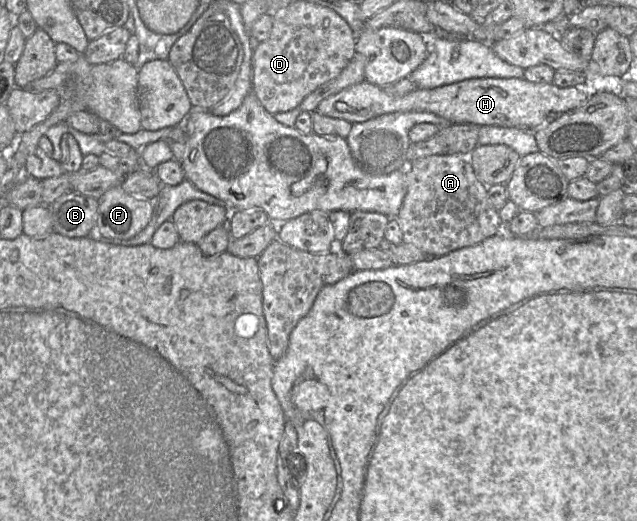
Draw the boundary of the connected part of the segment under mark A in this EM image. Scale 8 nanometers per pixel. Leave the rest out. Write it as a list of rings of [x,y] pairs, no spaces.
[[[430,155],[405,166],[406,194],[396,216],[403,243],[412,244],[429,257],[476,245],[502,232],[499,212],[489,201],[487,189],[476,177],[469,155]]]

